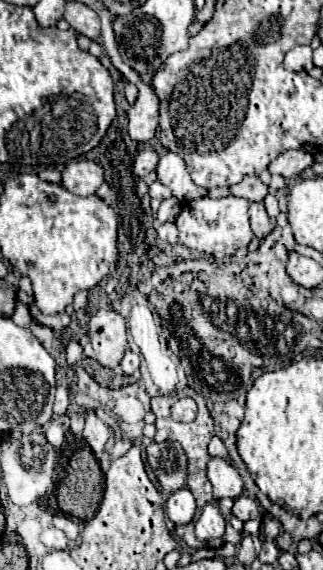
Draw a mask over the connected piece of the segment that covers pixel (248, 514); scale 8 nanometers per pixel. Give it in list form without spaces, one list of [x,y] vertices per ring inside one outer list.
[[[240,496],[236,498],[234,502],[234,508],[232,508],[232,514],[236,518],[240,518],[242,522],[246,520],[260,520],[260,510],[258,510],[258,502],[250,496]]]

